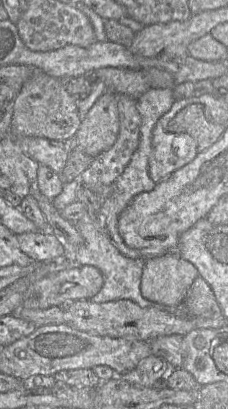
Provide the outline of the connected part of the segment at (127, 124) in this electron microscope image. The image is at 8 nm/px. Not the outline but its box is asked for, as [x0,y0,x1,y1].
[78,94,141,188]

